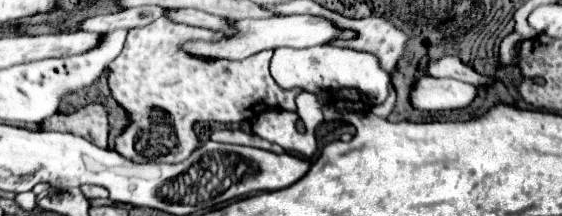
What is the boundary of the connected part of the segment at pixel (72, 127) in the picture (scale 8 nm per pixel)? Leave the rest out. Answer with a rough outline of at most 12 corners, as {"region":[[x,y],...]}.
{"region":[[90,102],[72,114],[56,112],[40,130],[84,136],[108,146],[108,108]]}

